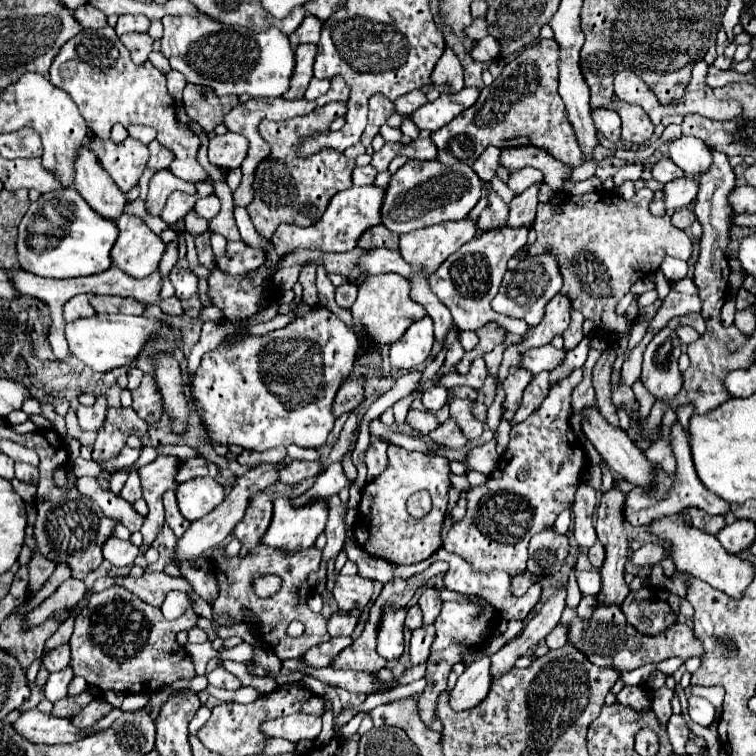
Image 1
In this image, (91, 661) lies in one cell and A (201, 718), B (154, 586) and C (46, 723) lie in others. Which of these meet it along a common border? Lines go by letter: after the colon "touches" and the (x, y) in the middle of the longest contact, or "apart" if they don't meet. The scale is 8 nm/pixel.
A: apart
B: touches (137, 596)
C: apart

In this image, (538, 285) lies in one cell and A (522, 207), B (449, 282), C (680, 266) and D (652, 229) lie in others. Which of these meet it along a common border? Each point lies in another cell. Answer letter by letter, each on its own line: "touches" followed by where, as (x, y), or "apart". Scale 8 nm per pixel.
A: apart
B: touches (497, 291)
C: apart
D: touches (556, 262)

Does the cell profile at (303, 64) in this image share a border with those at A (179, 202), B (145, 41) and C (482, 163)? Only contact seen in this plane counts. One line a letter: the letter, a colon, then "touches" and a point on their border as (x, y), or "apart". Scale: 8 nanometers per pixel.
A: apart
B: apart
C: apart

